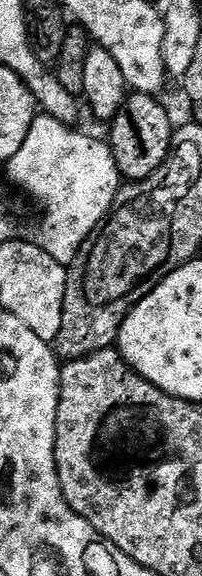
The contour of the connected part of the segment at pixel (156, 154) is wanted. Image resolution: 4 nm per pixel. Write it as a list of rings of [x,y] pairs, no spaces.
[[[129,94],[119,113],[110,120],[112,156],[116,158],[116,167],[125,180],[139,181],[150,177],[166,161],[168,150],[172,147],[174,126],[172,127],[171,121],[168,120],[160,101],[150,95]]]

